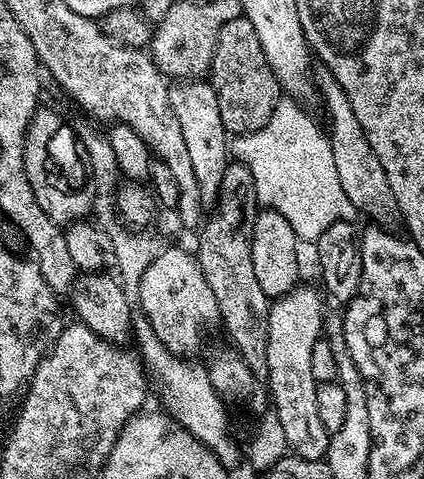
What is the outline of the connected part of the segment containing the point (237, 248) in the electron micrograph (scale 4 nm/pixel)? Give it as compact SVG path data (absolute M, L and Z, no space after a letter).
M229 163L223 181L219 187L218 197L212 206L213 214L204 218L200 226L201 242L195 248L197 262L201 264L203 275L215 295L217 314L220 324L225 324L229 337L233 340L232 348L245 361L247 367L257 379L268 378L267 371L267 323L269 322L269 306L271 298L263 293L259 287L252 262L252 229L255 227L259 212L259 202L256 197L255 183L252 181L251 171L244 163Z

